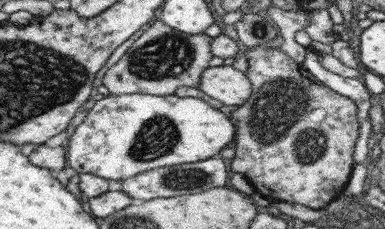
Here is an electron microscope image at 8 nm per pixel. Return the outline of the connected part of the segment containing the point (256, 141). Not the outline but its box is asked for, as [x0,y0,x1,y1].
[228,46,358,211]

